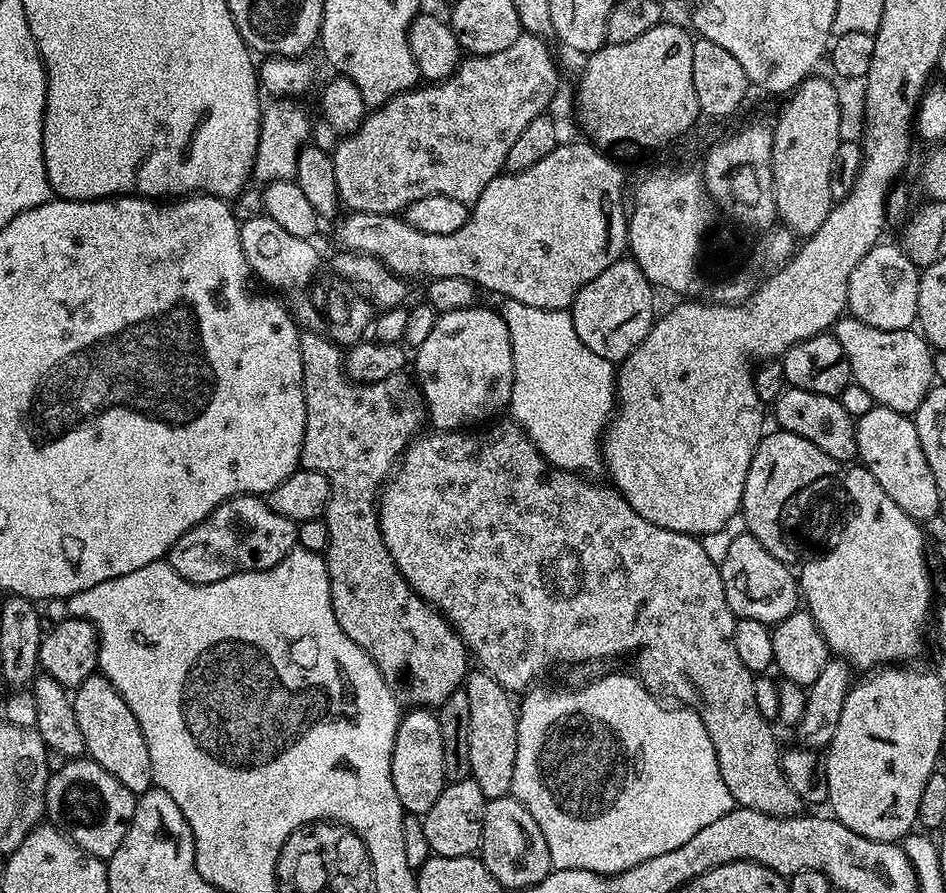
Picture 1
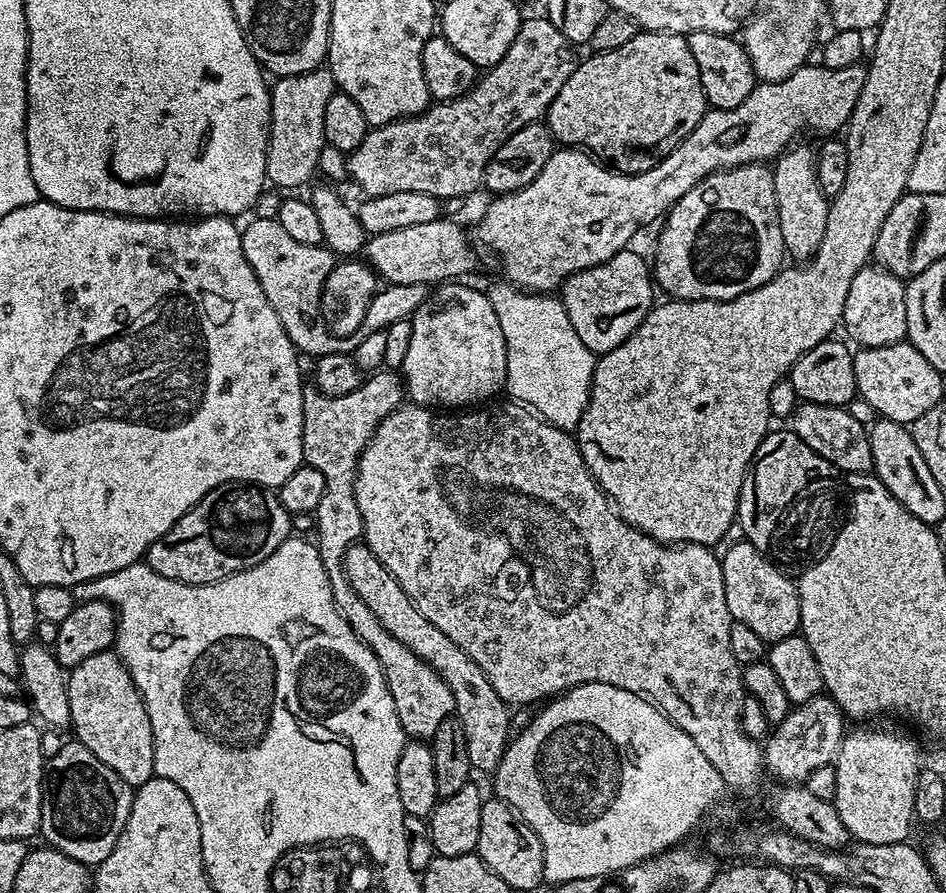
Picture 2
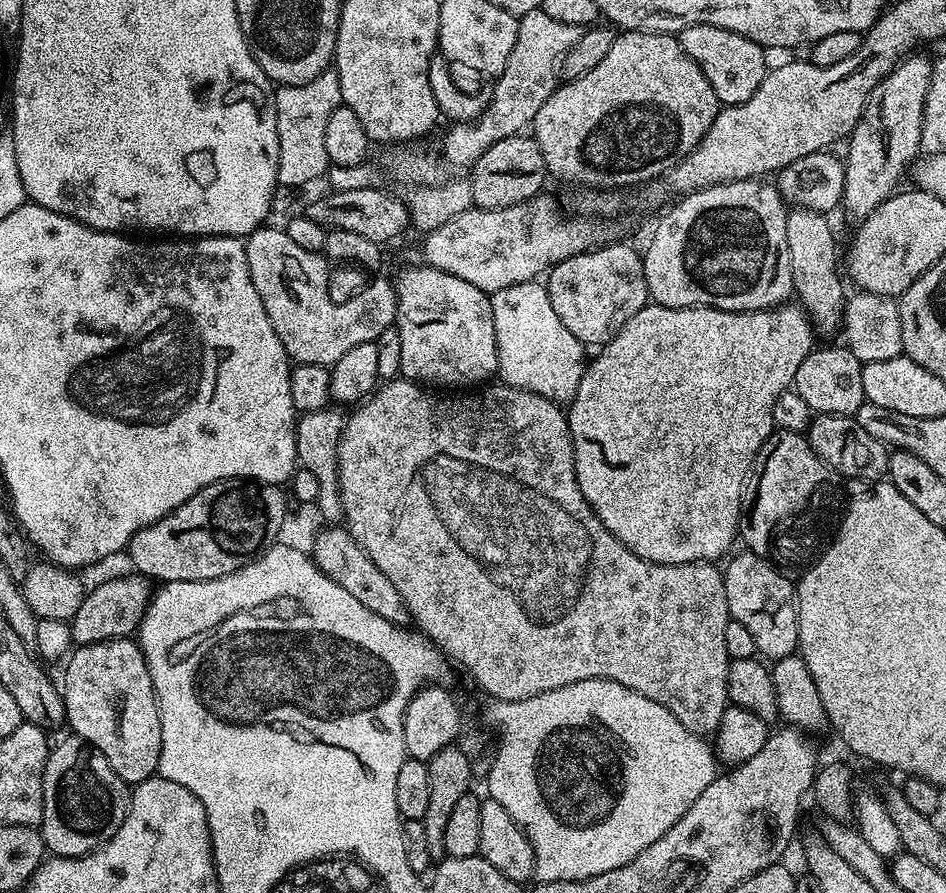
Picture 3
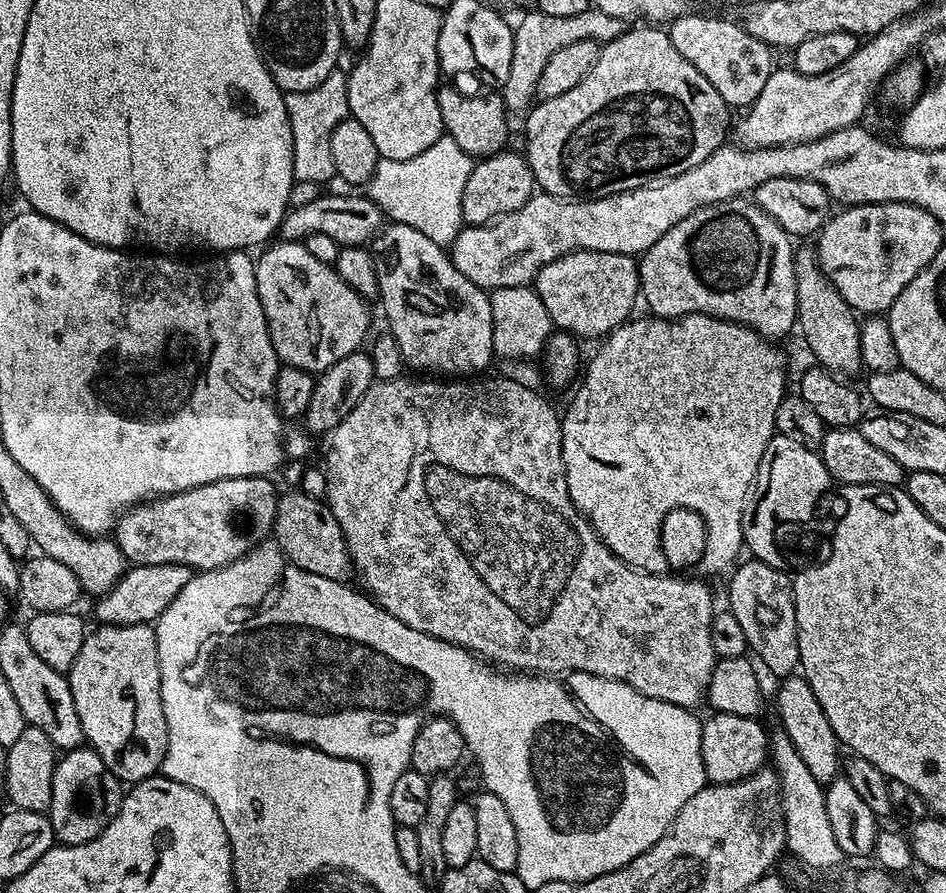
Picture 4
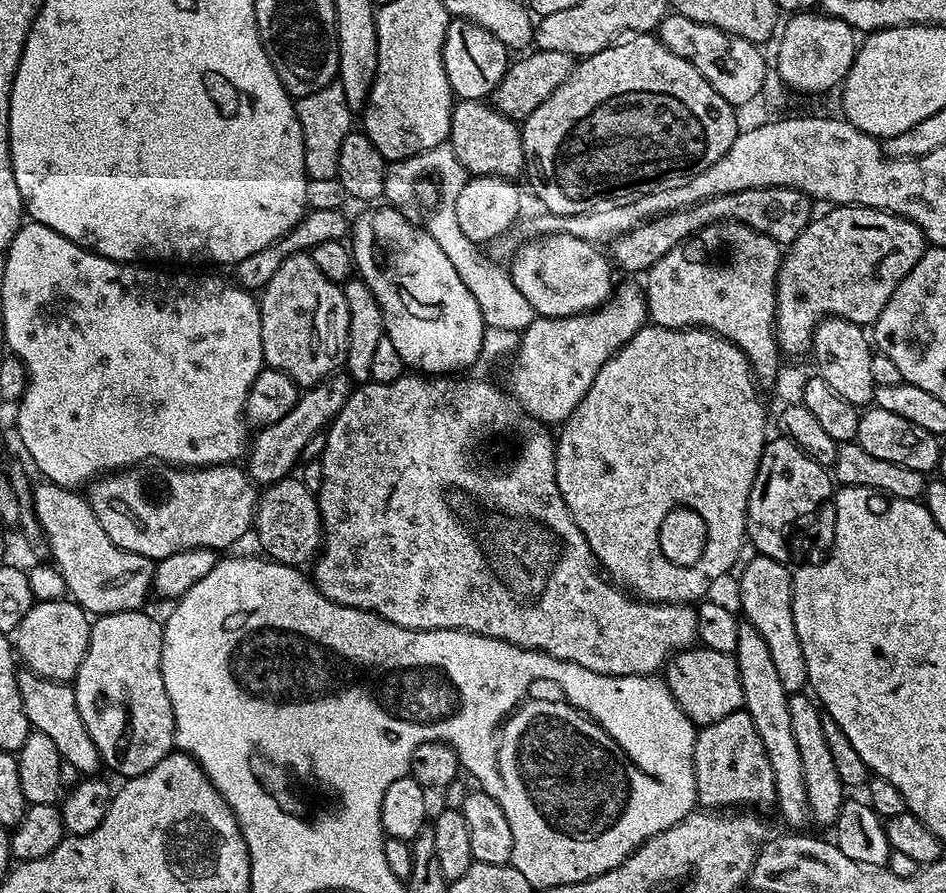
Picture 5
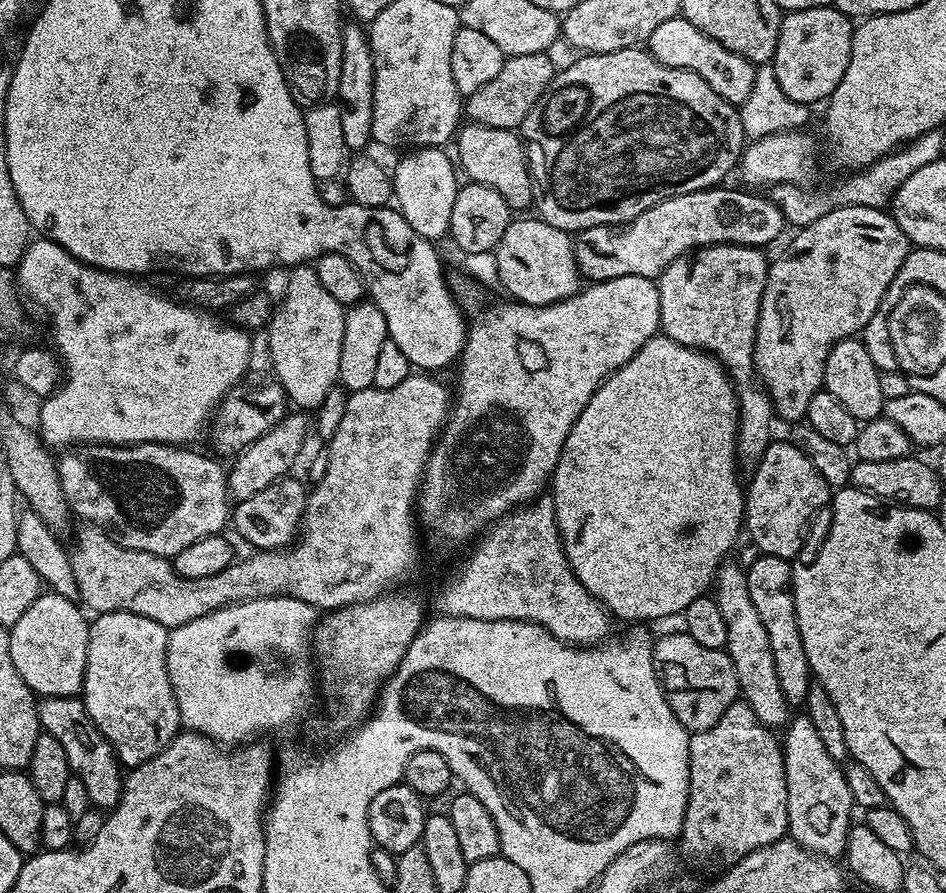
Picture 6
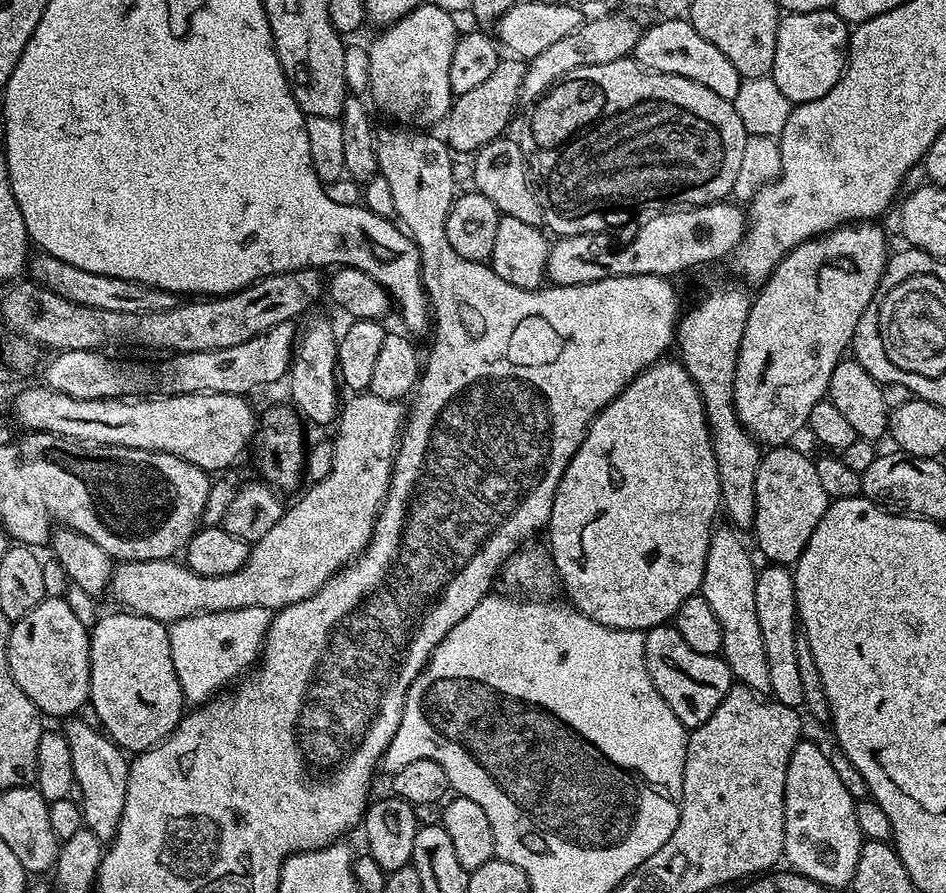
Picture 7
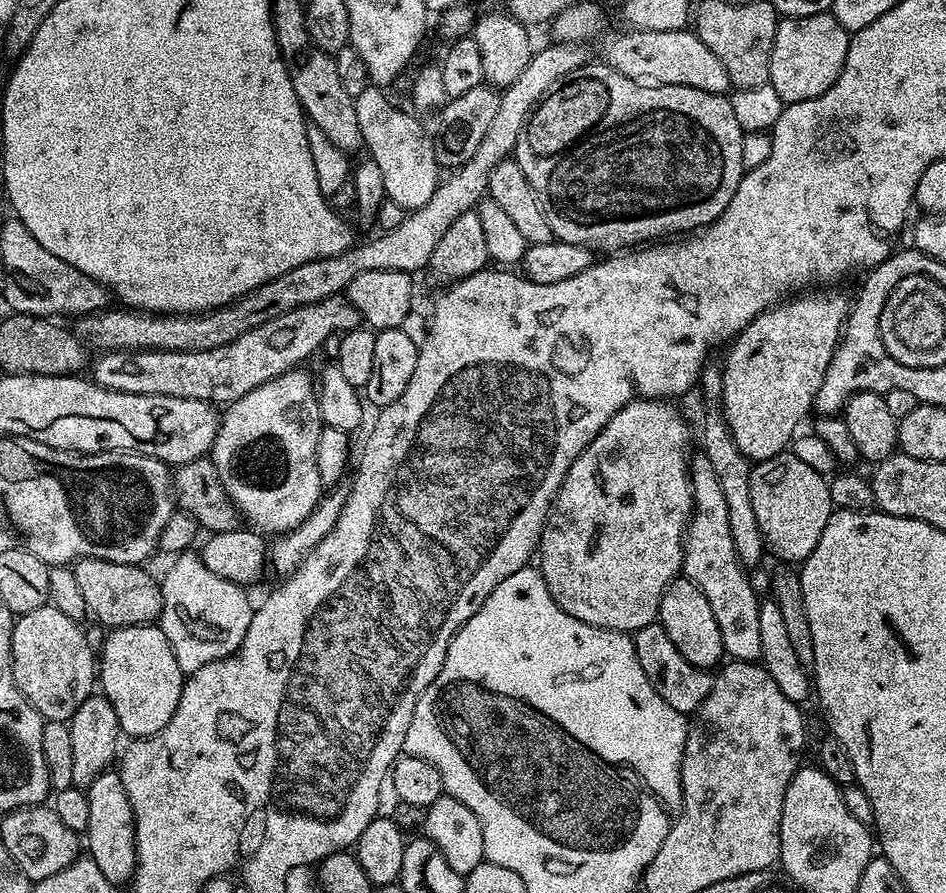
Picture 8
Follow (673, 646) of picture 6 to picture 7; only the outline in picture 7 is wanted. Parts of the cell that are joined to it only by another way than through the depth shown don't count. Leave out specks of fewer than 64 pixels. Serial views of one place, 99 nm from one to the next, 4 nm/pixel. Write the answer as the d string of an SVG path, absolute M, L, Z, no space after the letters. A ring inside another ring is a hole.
M671 623L659 624L657 628L644 632L644 657L654 690L662 694L666 706L674 710L674 718L682 722L685 730L702 726L702 722L706 722L710 714L718 710L718 702L722 702L722 698L726 698L734 686L732 671L723 655L698 654L698 650L693 650Z

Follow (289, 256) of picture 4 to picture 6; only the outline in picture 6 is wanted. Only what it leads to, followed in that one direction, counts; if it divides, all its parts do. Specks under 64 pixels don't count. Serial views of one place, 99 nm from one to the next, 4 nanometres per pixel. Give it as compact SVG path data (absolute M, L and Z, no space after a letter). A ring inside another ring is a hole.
M296 266L291 269L288 289L284 297L275 305L272 319L266 325L268 332L268 356L272 359L272 368L276 371L275 383L284 389L285 396L297 409L316 408L337 387L338 358L342 358L342 330L344 329L345 305L338 303L318 282L315 267Z

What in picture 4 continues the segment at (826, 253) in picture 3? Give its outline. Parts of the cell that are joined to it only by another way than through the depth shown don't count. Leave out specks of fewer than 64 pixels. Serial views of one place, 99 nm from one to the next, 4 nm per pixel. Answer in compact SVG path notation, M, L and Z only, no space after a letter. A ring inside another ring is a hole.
M797 247L792 261L796 279L796 319L798 332L804 335L808 348L817 365L827 368L833 374L852 378L862 368L862 346L860 345L860 325L857 313L844 301L842 294L826 278L816 260L815 247Z

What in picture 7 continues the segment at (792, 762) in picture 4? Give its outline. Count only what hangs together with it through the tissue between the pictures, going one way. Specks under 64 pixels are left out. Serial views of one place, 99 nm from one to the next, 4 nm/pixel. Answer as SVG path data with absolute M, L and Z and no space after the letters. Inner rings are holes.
M717 527L706 550L706 570L702 574L699 595L714 610L718 626L722 626L720 652L730 666L733 677L761 694L770 686L770 666L766 663L766 645L762 643L762 630L758 627L758 613L754 606L754 582L758 571L752 565L744 544L731 527Z

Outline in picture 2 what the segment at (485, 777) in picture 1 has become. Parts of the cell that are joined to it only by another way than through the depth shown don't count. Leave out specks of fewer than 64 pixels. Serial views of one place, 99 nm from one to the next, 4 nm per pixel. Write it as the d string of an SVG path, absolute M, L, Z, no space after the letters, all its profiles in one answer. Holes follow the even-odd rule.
M357 542L352 544L344 555L344 573L348 579L349 586L366 602L366 607L386 626L402 646L414 650L418 658L422 658L431 666L435 672L444 679L446 686L450 686L450 694L454 694L455 719L462 722L462 730L466 730L466 750L470 750L470 762L477 773L495 773L500 759L504 757L504 751L508 749L510 743L510 732L508 736L508 712L509 705L505 704L502 698L498 698L498 690L490 686L490 678L482 674L478 662L462 650L455 642L450 642L438 626L426 622L422 618L422 610L410 602L410 594L398 586L398 578L374 558L374 554L368 549L367 544Z

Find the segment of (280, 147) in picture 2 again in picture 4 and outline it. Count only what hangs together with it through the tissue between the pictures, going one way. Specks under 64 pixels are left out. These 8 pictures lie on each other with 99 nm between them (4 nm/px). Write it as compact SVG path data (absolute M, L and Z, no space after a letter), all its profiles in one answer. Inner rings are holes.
M337 66L314 90L298 90L284 93L286 114L290 122L292 135L292 153L294 154L293 181L304 184L324 184L336 176L334 158L330 154L330 134L338 122L349 119L348 110L348 72Z

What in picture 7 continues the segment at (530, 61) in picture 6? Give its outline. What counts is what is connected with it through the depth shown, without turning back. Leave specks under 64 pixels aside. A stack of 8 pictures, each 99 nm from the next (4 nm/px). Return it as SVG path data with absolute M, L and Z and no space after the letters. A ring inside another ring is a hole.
M502 58L498 66L494 66L494 74L486 78L474 90L466 90L466 94L456 96L450 109L438 125L441 140L456 154L469 152L475 154L482 146L486 146L491 140L501 139L512 120L512 111L516 104L521 103L520 91L522 90L522 78L526 78L527 63L520 58Z

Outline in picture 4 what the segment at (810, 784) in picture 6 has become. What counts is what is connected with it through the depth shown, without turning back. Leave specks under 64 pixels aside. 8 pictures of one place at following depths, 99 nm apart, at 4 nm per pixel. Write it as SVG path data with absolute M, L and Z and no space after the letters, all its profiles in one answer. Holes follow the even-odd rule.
M793 674L779 681L780 689L776 692L776 712L780 715L779 727L798 746L798 754L802 754L802 762L818 778L818 782L827 785L835 780L842 768L842 745L834 734L834 726L830 726L830 718L826 718L826 710L822 710L822 702L814 690L810 690L810 682L803 675Z

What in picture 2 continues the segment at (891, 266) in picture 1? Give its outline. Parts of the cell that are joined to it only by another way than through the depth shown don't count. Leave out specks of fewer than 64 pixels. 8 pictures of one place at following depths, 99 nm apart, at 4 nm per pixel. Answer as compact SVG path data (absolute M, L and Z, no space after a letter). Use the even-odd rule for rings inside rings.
M879 266L858 270L858 274L854 274L854 282L850 282L850 291L846 294L842 328L843 331L848 331L847 339L860 348L901 343L908 335L905 281Z

